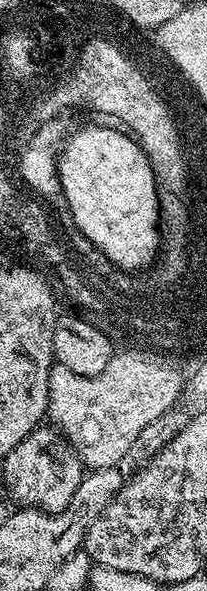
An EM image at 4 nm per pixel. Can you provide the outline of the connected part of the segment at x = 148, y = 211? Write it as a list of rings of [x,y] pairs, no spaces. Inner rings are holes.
[[[95,123],[76,132],[69,134],[57,155],[59,182],[73,228],[86,236],[117,268],[149,269],[163,244],[158,181],[149,158],[138,141],[121,128]]]

